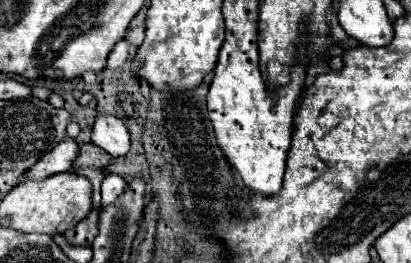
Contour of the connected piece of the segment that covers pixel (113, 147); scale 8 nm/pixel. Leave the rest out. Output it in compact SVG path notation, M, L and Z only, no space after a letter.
M99 113L95 117L91 141L113 157L125 155L129 151L129 131L125 123L115 115Z

